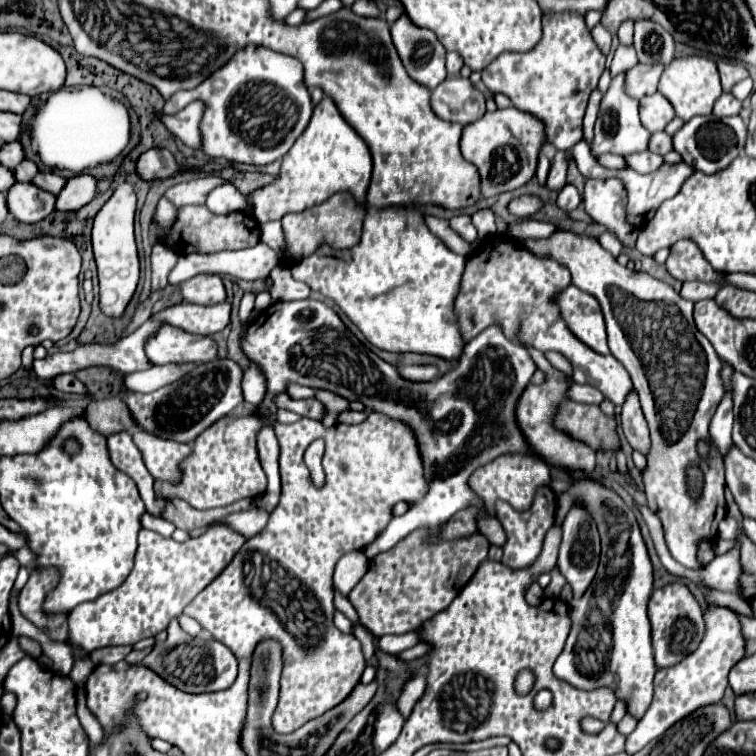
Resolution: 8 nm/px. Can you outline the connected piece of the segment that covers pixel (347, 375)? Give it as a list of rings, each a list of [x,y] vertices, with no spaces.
[[[280,301],[270,307],[274,307],[274,311],[262,319],[252,321],[240,337],[244,355],[256,363],[266,377],[266,395],[258,407],[258,415],[266,421],[258,431],[256,441],[260,461],[268,477],[268,489],[262,497],[258,497],[258,507],[272,511],[280,499],[280,447],[272,429],[272,421],[276,421],[276,413],[272,413],[272,399],[278,393],[286,393],[288,383],[326,389],[342,395],[348,401],[360,401],[368,411],[376,411],[402,421],[412,429],[416,437],[428,491],[420,501],[410,505],[406,515],[394,517],[388,529],[384,529],[378,541],[374,541],[374,545],[364,549],[368,559],[380,551],[392,549],[400,539],[420,527],[440,527],[456,511],[468,507],[470,503],[482,509],[481,499],[468,489],[468,477],[478,467],[508,453],[524,453],[540,459],[540,455],[532,451],[516,419],[518,399],[530,383],[530,377],[536,371],[536,363],[528,355],[528,349],[508,341],[500,333],[500,327],[494,325],[466,343],[456,367],[446,375],[438,377],[436,381],[414,383],[400,377],[396,365],[380,359],[356,337],[346,337],[346,325],[322,301]]]

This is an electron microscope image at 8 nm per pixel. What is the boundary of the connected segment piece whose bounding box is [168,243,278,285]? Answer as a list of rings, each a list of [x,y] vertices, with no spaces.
[[[258,243],[252,249],[244,249],[244,251],[220,251],[220,253],[180,255],[176,267],[172,269],[168,283],[170,285],[178,285],[198,273],[224,273],[224,275],[232,275],[236,279],[266,279],[268,273],[278,265],[278,255],[274,249],[270,249],[264,243]]]

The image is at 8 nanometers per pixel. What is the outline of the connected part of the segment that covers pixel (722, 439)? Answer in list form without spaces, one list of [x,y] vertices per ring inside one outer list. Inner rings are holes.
[[[722,361],[722,369],[720,369],[720,379],[724,383],[724,397],[712,417],[710,423],[710,441],[718,447],[718,451],[724,455],[728,451],[728,445],[732,445],[732,375],[734,369],[726,365],[726,361]]]

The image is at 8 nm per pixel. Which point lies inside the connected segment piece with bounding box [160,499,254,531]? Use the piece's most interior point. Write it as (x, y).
(176, 511)

